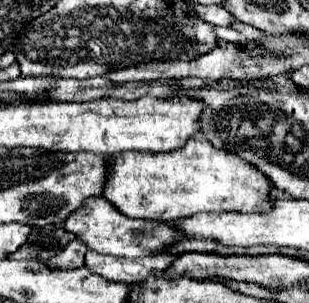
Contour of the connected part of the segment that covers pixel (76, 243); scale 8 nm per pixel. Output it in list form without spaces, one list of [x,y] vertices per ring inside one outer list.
[[[72,240],[64,250],[60,250],[60,254],[48,260],[48,268],[64,270],[84,266],[84,254],[86,254],[86,244],[82,240]]]

